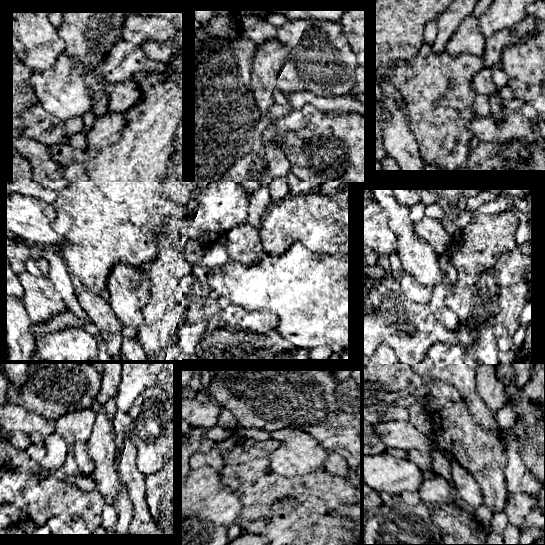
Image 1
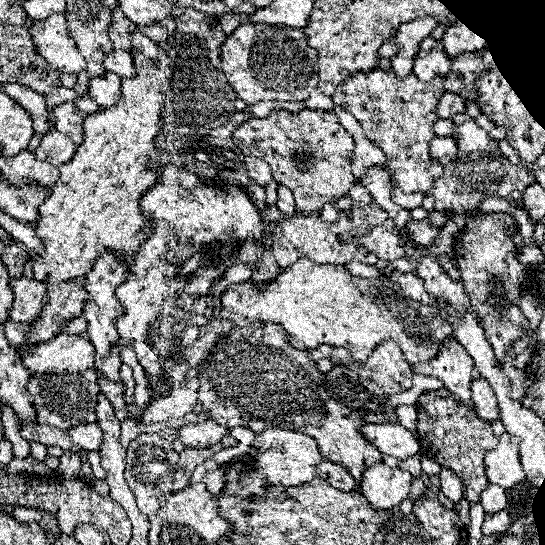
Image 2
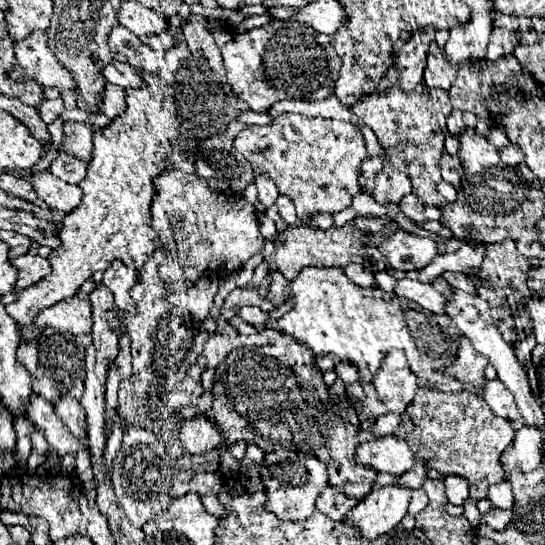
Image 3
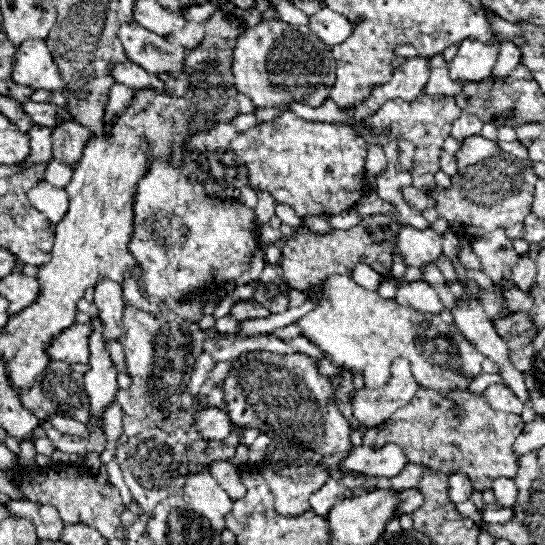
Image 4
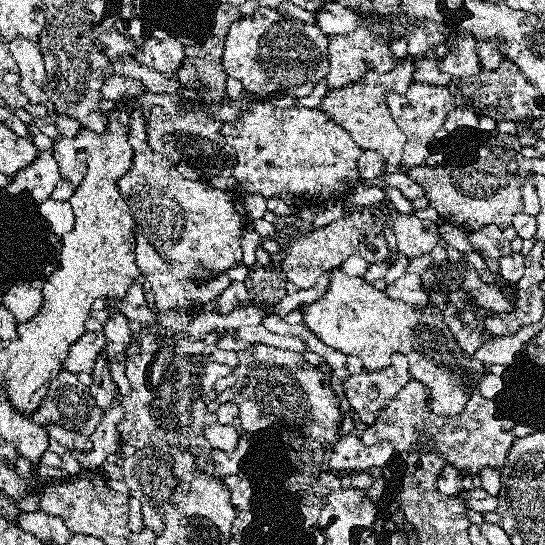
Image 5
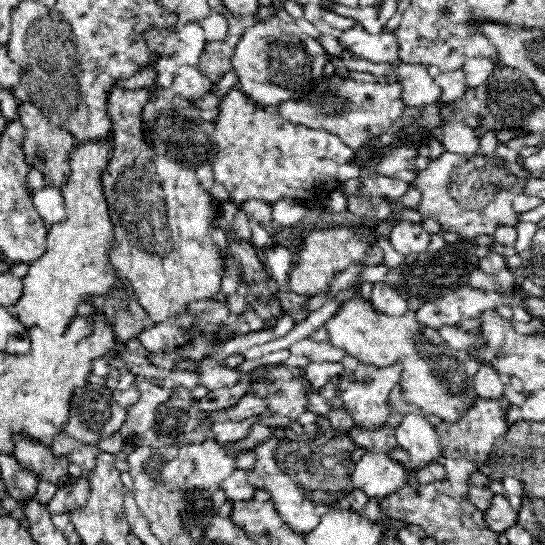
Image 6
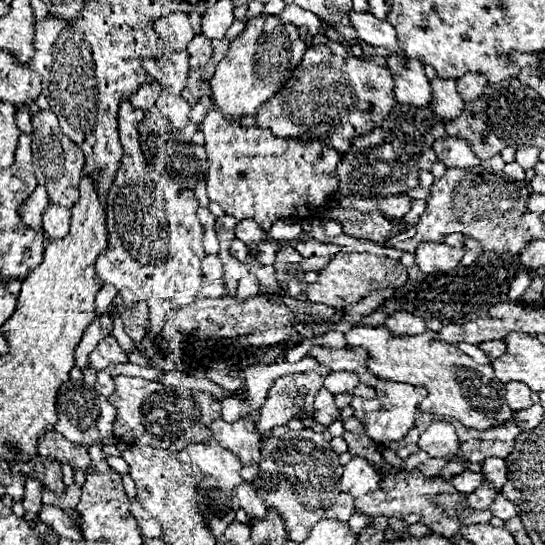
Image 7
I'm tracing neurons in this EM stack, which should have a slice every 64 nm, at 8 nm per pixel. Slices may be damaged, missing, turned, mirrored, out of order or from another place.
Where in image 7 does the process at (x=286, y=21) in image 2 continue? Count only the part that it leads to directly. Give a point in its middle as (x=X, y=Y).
(x=375, y=32)

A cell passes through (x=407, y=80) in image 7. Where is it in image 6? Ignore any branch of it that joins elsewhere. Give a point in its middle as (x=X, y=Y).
(x=419, y=91)

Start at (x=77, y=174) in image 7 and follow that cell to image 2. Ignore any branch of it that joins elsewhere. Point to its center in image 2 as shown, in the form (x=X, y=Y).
(x=70, y=121)

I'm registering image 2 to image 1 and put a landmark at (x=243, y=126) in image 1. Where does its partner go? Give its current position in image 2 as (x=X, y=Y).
(x=223, y=104)

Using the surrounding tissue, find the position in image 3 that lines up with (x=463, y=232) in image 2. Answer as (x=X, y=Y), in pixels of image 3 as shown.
(x=482, y=251)

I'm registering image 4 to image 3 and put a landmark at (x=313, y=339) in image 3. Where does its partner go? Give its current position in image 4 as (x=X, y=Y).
(x=323, y=346)

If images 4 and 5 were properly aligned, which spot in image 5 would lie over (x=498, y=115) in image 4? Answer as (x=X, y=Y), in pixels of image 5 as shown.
(x=491, y=104)

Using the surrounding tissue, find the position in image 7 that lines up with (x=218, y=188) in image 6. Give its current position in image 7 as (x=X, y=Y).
(x=216, y=210)

